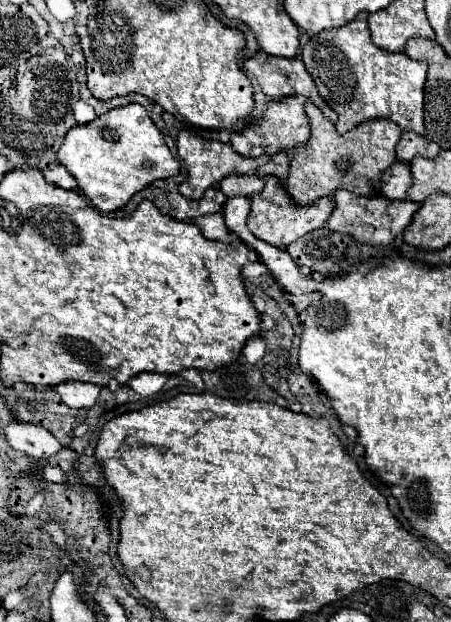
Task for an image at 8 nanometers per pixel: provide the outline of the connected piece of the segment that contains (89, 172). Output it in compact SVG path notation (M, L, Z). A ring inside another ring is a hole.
M143 105L117 107L99 115L91 123L71 127L63 139L61 149L57 151L57 161L77 179L77 185L83 191L83 195L89 199L89 203L103 213L121 209L133 197L133 193L147 187L153 179L167 179L179 173L179 163L173 159L169 147L165 145L163 135L155 127ZM105 131L111 133L111 139L105 137Z

